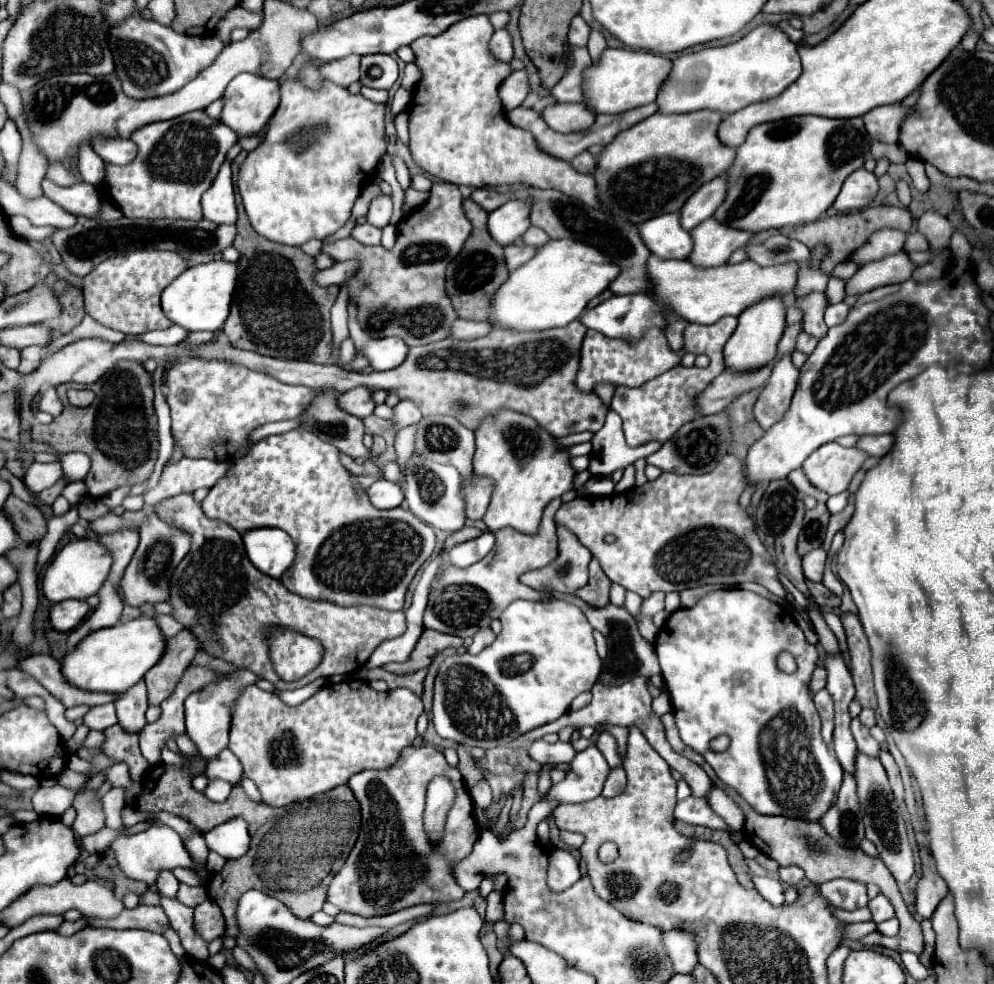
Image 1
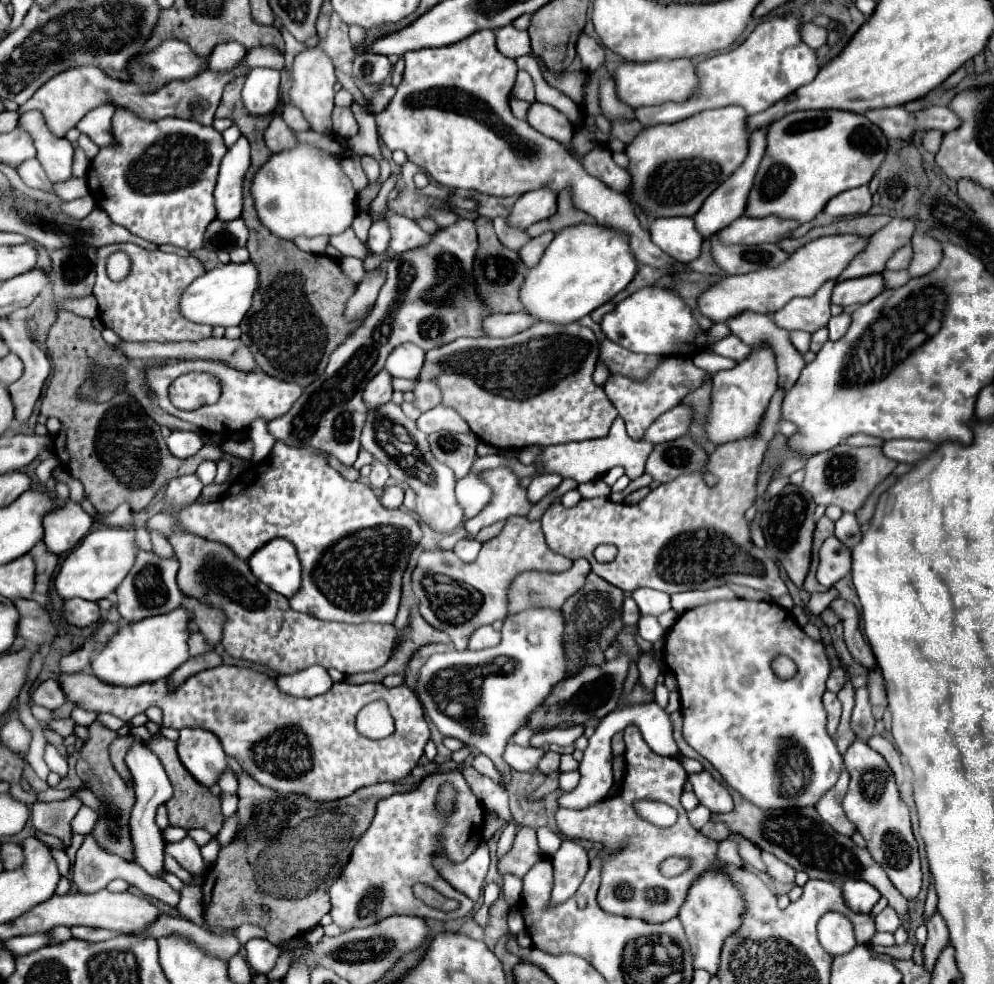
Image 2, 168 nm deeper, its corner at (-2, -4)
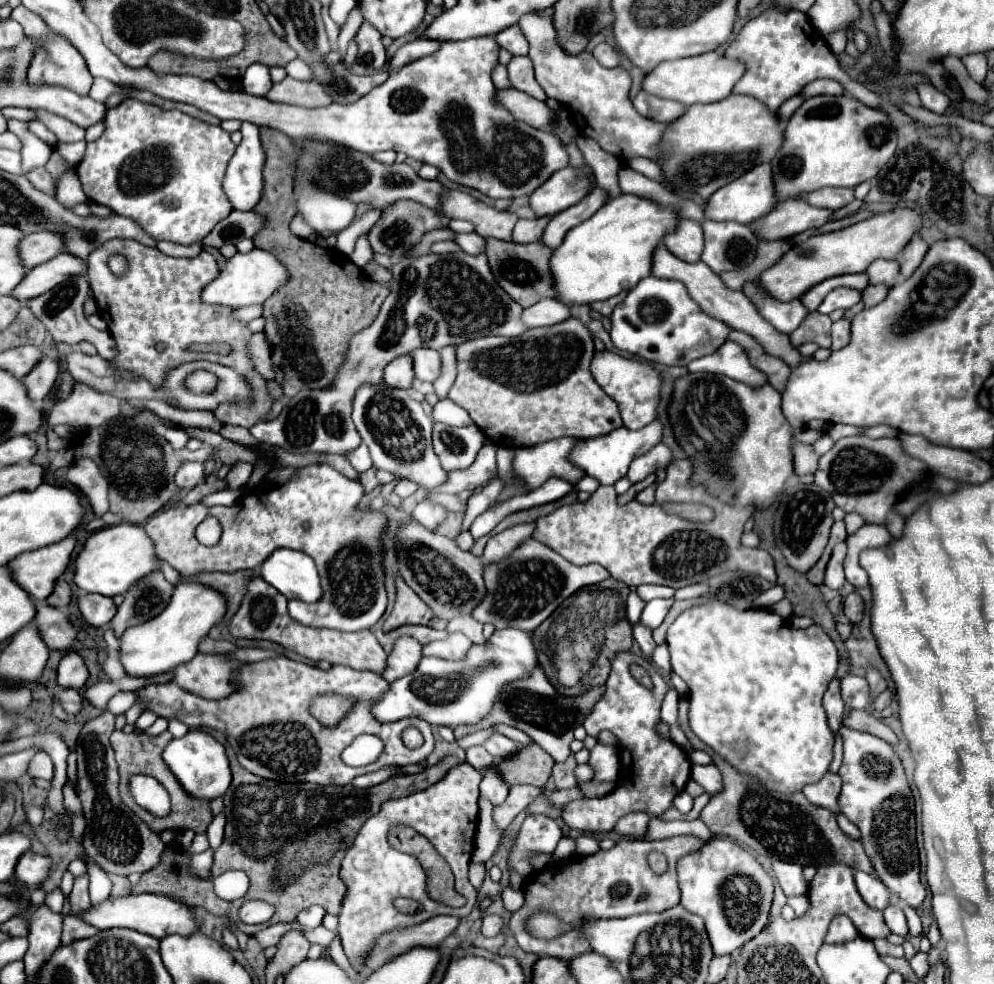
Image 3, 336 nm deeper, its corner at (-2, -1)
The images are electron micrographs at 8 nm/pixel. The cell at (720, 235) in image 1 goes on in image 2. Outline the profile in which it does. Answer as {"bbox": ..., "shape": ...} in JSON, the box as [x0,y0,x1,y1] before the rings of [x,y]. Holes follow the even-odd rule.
{"bbox":[718,217,798,243],"shape":[[[740,217],[732,225],[722,229],[718,237],[722,243],[778,243],[790,237],[790,233],[798,227],[798,221],[778,221],[778,217]]]}

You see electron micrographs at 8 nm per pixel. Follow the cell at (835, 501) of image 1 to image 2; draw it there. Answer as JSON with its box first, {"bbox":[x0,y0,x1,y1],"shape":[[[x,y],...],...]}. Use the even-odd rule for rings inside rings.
{"bbox":[836,513,862,549],"shape":[[[844,513],[840,521],[836,521],[836,537],[846,545],[846,549],[852,549],[860,539],[862,531],[852,513]]]}

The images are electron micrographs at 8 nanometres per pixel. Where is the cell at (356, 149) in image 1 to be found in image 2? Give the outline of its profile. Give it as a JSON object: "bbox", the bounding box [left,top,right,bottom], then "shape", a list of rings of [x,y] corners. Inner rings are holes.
{"bbox":[252,143,356,239],"shape":[[[298,143],[298,147],[276,153],[270,157],[268,163],[264,163],[260,167],[260,171],[254,177],[252,183],[252,195],[254,195],[254,203],[256,203],[256,211],[260,221],[278,237],[282,239],[296,239],[300,235],[304,237],[316,237],[316,235],[338,235],[342,231],[346,231],[354,217],[356,217],[356,191],[352,187],[352,181],[346,177],[346,173],[340,169],[340,165],[336,163],[336,159],[322,151],[316,149],[314,145],[308,143]]]}

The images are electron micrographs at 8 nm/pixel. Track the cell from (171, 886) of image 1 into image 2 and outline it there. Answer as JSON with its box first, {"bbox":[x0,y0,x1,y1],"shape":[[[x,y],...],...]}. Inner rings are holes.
{"bbox":[126,739,174,875],"shape":[[[136,739],[136,743],[130,747],[130,751],[126,755],[126,765],[132,771],[134,791],[136,791],[136,805],[132,809],[130,827],[132,827],[132,843],[134,843],[136,863],[142,865],[150,875],[156,875],[156,873],[164,871],[164,863],[162,863],[162,859],[164,859],[164,841],[162,841],[162,831],[156,825],[156,809],[160,805],[164,805],[174,791],[172,791],[168,775],[162,769],[158,757],[152,751],[148,751],[142,743],[144,741]]]}

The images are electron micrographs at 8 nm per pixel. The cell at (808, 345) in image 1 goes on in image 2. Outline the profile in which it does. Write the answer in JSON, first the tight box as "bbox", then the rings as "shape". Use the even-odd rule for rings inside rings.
{"bbox":[810,327,828,353],"shape":[[[822,327],[818,329],[816,333],[812,333],[812,345],[810,345],[810,351],[818,353],[818,349],[822,349],[822,345],[828,341],[828,329]]]}

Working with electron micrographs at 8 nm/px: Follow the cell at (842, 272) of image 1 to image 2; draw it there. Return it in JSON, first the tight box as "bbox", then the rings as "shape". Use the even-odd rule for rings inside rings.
{"bbox":[774,281,834,331],"shape":[[[826,281],[816,295],[812,297],[796,297],[786,307],[774,313],[774,323],[786,331],[808,331],[824,327],[830,319],[830,295],[834,289],[834,281]]]}

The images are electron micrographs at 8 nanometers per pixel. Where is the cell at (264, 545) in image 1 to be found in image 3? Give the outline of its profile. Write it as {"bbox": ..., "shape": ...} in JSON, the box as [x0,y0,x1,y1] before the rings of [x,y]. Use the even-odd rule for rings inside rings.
{"bbox":[260,550,322,602],"shape":[[[274,550],[270,558],[260,564],[260,576],[288,600],[298,598],[304,602],[316,602],[322,596],[314,560],[298,550]]]}

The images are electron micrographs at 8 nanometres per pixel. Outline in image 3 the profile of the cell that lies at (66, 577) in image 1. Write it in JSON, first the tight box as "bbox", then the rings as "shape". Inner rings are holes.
{"bbox":[74,524,158,596],"shape":[[[116,524],[94,532],[74,560],[74,584],[84,592],[102,596],[124,594],[138,578],[158,570],[156,554],[146,532],[136,524]]]}

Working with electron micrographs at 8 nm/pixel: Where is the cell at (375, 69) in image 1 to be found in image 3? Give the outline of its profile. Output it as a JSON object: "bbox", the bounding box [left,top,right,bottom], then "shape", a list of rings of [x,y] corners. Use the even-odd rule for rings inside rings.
{"bbox":[356,22,386,70],"shape":[[[364,22],[356,34],[356,40],[360,46],[358,58],[356,58],[358,64],[374,68],[374,70],[382,70],[386,64],[386,52],[384,52],[378,30],[372,30],[372,26]]]}

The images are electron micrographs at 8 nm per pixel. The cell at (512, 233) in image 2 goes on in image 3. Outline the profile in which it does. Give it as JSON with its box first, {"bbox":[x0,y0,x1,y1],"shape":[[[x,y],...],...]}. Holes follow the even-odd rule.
{"bbox":[442,190,518,240],"shape":[[[446,190],[442,198],[442,210],[448,218],[470,220],[482,238],[492,236],[498,240],[512,240],[512,230],[518,220],[516,214],[508,210],[496,210],[458,190]]]}

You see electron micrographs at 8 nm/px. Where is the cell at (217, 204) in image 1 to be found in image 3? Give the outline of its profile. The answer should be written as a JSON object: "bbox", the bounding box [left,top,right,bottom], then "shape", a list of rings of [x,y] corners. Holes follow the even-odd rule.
{"bbox":[222,122,266,210],"shape":[[[242,122],[240,132],[242,142],[228,162],[222,188],[234,210],[252,210],[262,190],[262,166],[266,156],[258,138],[258,126]]]}

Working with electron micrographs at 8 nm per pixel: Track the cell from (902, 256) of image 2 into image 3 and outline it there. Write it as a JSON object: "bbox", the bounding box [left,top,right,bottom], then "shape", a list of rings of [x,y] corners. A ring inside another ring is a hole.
{"bbox":[866,260,900,286],"shape":[[[876,260],[866,270],[870,276],[870,284],[888,284],[894,286],[900,280],[900,262],[898,260]]]}

